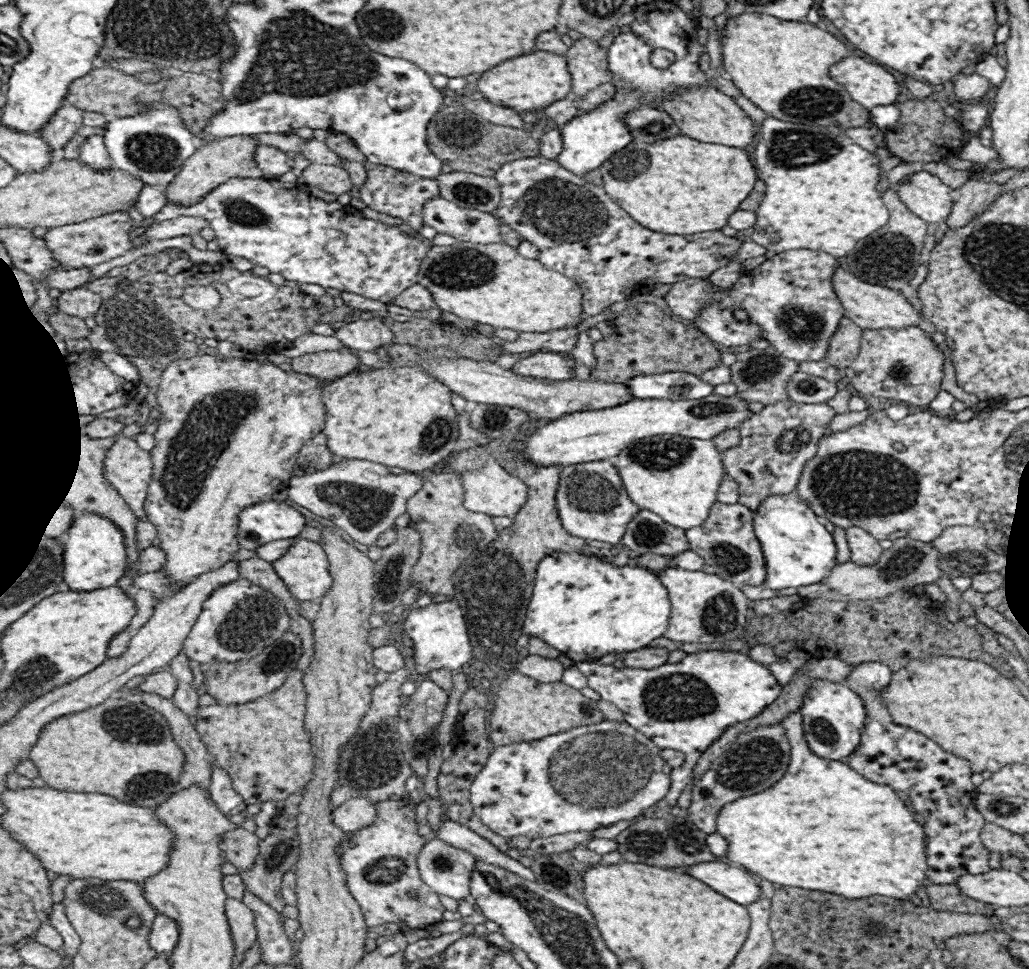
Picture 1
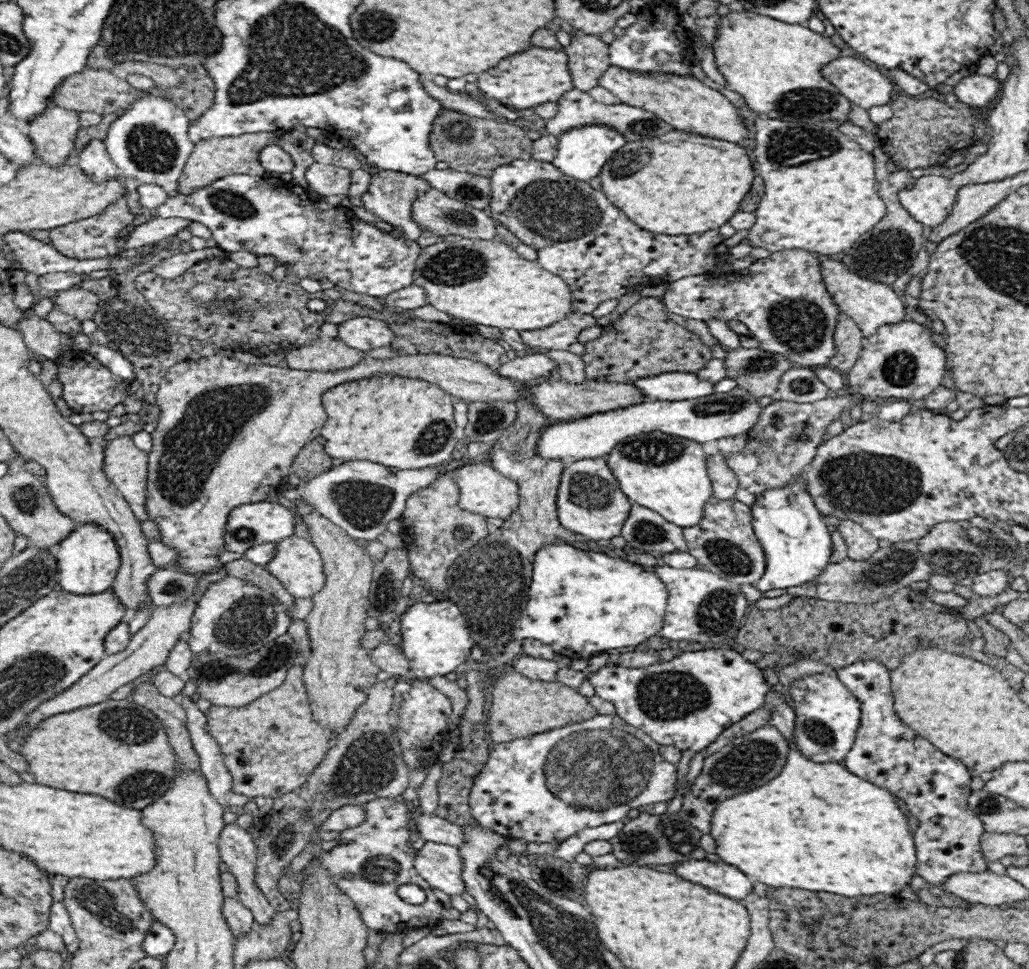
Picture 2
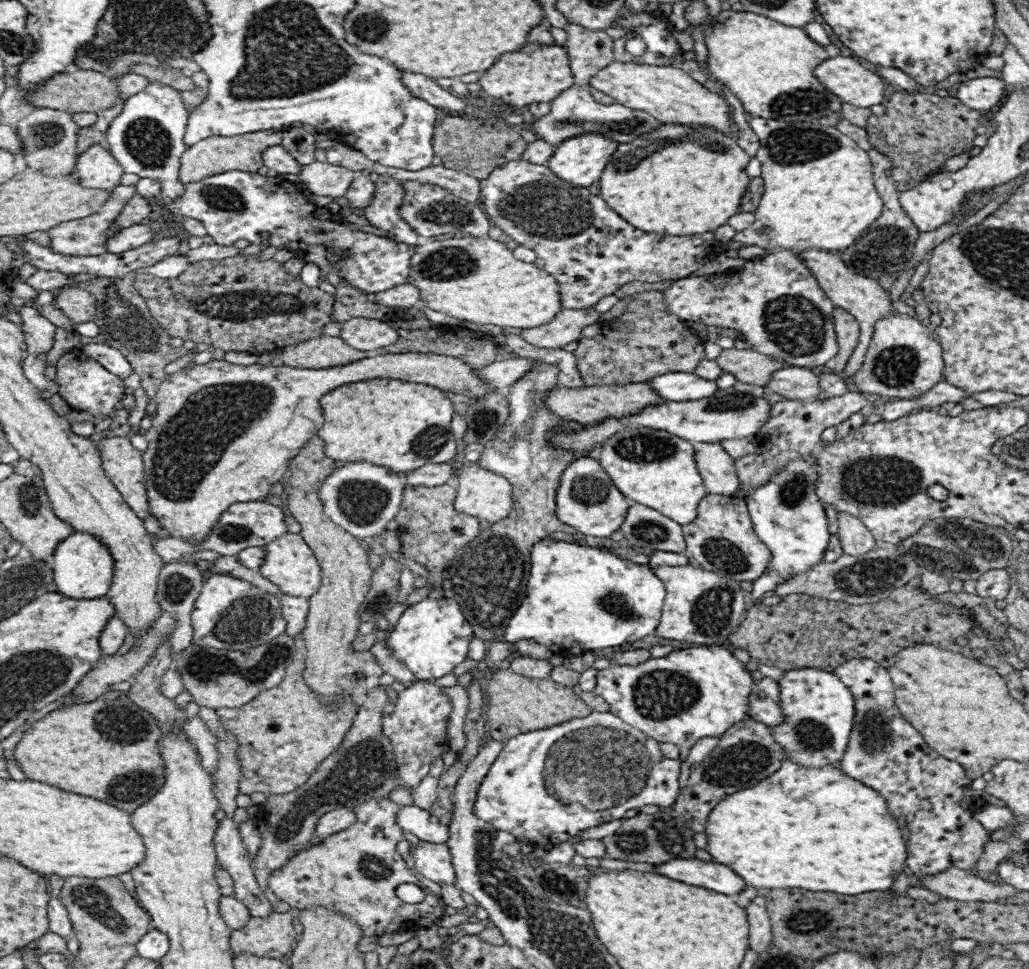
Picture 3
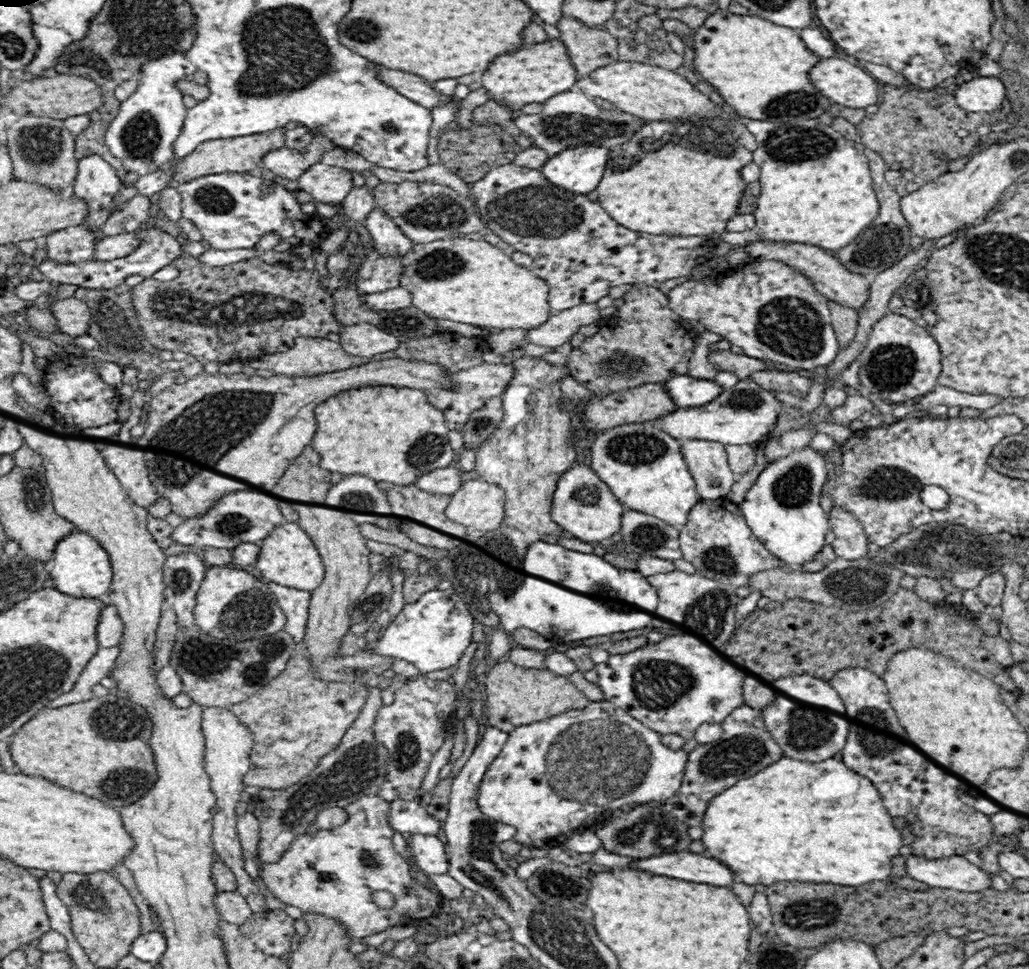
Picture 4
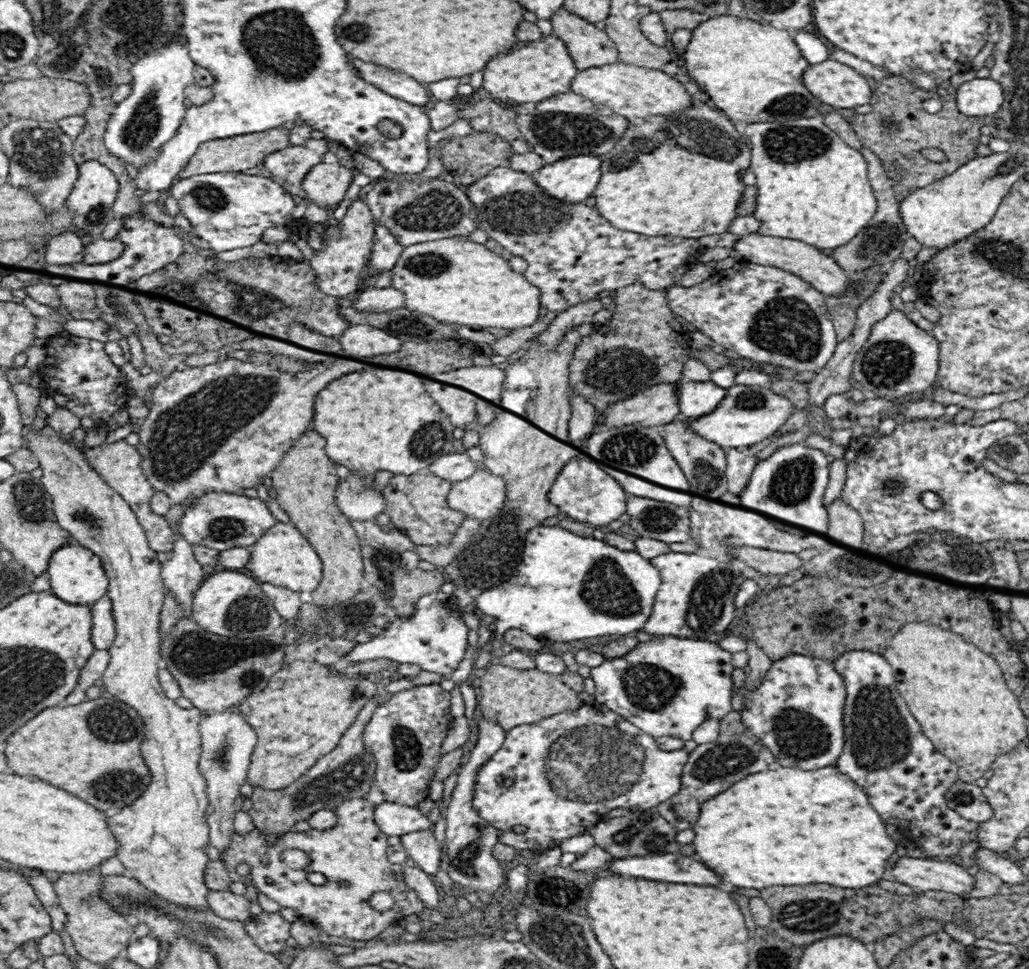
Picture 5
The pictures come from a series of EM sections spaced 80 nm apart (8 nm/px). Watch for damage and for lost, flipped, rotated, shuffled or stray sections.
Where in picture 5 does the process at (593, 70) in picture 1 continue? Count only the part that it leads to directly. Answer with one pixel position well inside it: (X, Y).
(589, 47)

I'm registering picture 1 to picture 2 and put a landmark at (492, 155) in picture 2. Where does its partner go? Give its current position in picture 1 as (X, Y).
(492, 155)

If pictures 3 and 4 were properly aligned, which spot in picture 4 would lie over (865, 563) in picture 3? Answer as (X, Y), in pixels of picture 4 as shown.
(862, 570)

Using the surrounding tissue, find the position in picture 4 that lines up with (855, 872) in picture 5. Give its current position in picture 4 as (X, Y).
(857, 867)

